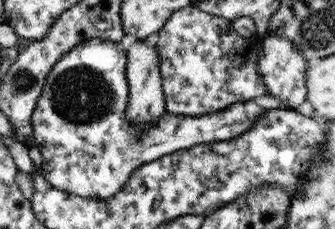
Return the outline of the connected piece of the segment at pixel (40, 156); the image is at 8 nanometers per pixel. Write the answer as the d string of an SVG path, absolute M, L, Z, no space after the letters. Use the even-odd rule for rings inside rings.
M88 40L78 43L77 47L71 49L63 58L54 65L53 69L49 72L45 87L41 91L41 97L37 101L37 107L33 111L33 135L29 138L31 142L28 143L29 156L35 165L35 171L39 171L42 177L45 177L50 181L50 185L54 185L59 190L66 190L70 193L78 194L82 197L93 197L101 200L102 198L112 197L115 193L118 193L119 189L128 181L128 178L132 175L132 172L140 165L145 163L156 161L156 159L164 157L169 153L180 151L181 149L189 149L193 145L200 145L202 143L212 143L213 141L226 141L233 137L242 135L247 129L253 127L253 125L261 119L261 117L267 112L267 109L257 105L254 100L239 101L229 105L226 109L220 111L199 115L199 116L177 116L174 114L168 115L164 113L164 119L161 123L150 125L143 132L139 133L139 129L131 124L126 117L127 101L129 100L129 85L126 77L126 64L127 64L127 51L122 48L119 42L112 42L108 40Z

